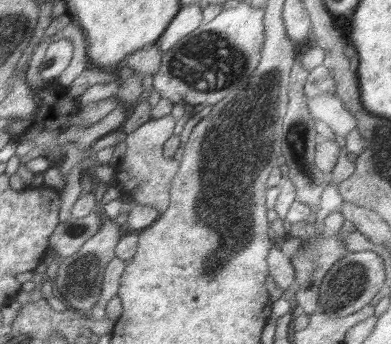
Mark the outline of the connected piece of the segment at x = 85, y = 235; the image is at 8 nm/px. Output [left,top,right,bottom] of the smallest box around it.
[48,211,98,259]

